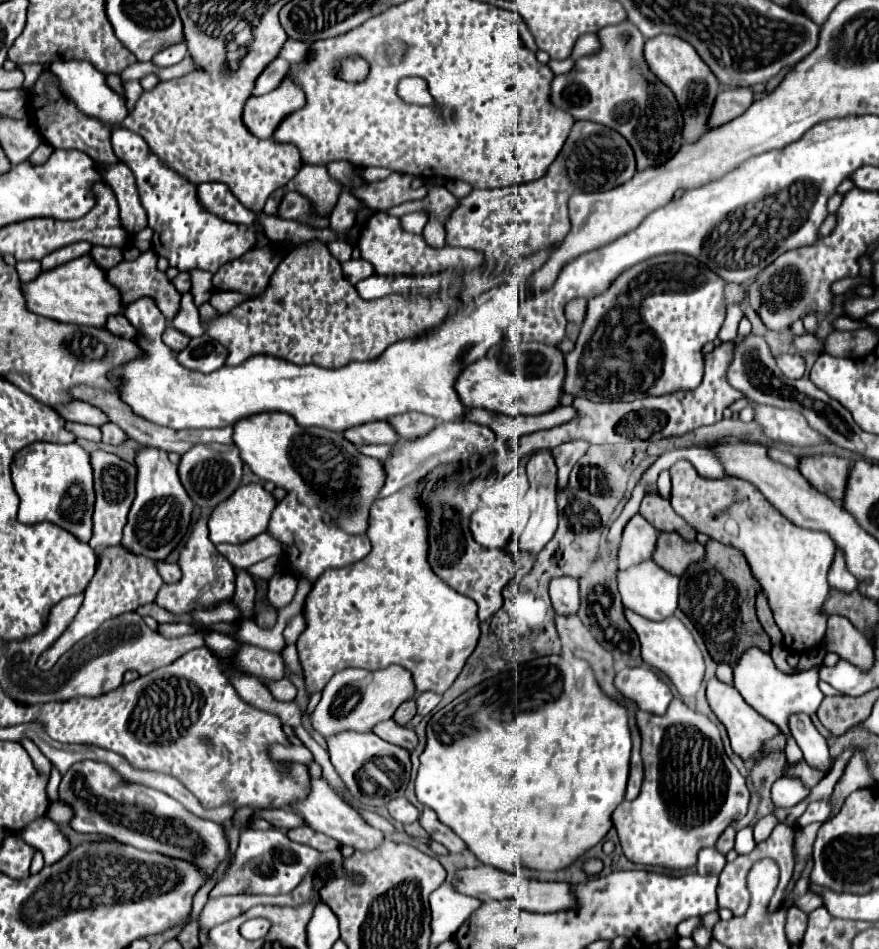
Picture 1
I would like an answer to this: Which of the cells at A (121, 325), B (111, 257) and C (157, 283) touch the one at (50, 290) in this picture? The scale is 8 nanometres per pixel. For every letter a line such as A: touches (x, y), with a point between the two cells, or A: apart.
A: touches (111, 316)
B: touches (96, 263)
C: touches (115, 287)

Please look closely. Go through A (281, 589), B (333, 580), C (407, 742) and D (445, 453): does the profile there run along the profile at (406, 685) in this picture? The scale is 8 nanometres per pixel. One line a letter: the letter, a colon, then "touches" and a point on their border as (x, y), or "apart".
A: apart
B: touches (375, 670)
C: touches (381, 721)
D: apart

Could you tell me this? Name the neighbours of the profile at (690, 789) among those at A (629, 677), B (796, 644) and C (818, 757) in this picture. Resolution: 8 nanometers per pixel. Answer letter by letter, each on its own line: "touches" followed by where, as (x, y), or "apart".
A: touches (654, 713)
B: apart
C: apart

